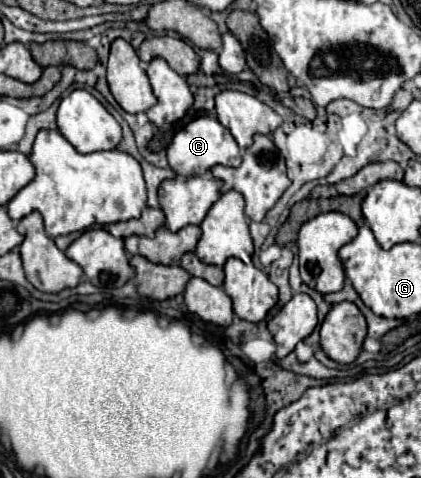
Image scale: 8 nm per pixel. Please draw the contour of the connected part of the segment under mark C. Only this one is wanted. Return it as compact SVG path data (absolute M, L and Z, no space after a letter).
M199 116L175 134L171 146L167 148L167 160L169 160L169 166L185 178L193 176L193 174L203 176L215 164L239 166L241 164L241 148L235 144L235 138L231 136L231 132L227 132L227 128L223 128L223 124L219 124L217 118Z

